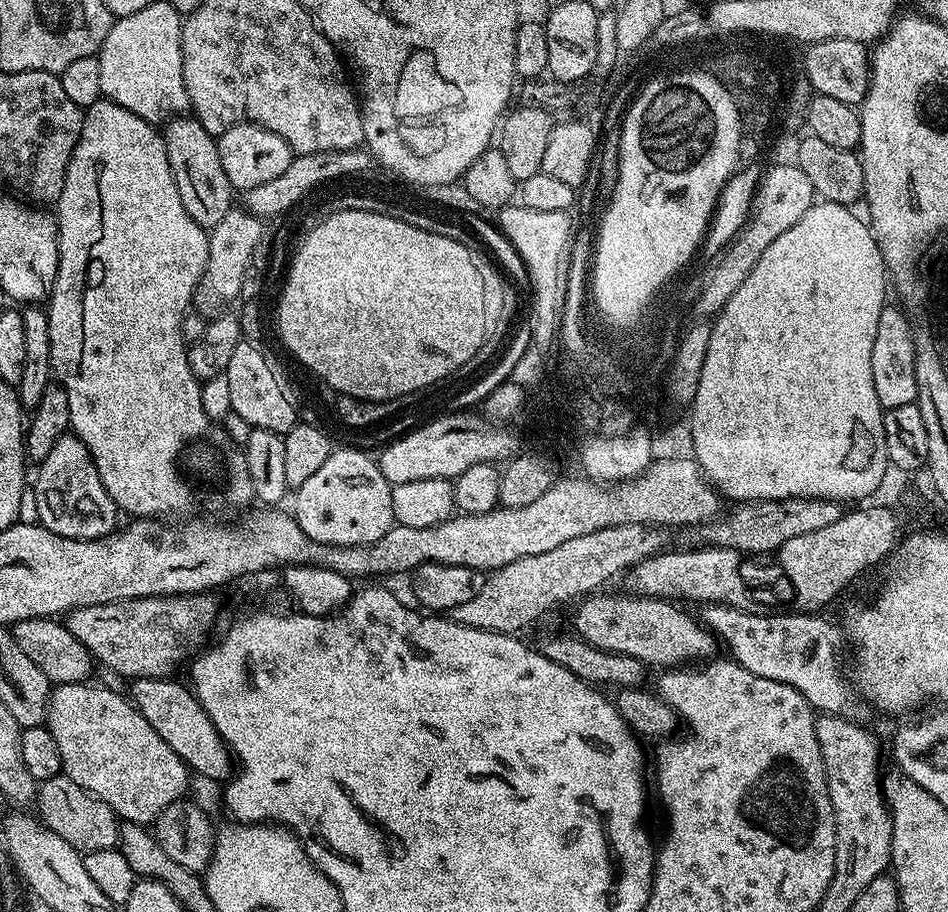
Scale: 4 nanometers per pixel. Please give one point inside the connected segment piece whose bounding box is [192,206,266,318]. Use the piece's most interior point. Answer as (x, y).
(230, 244)

